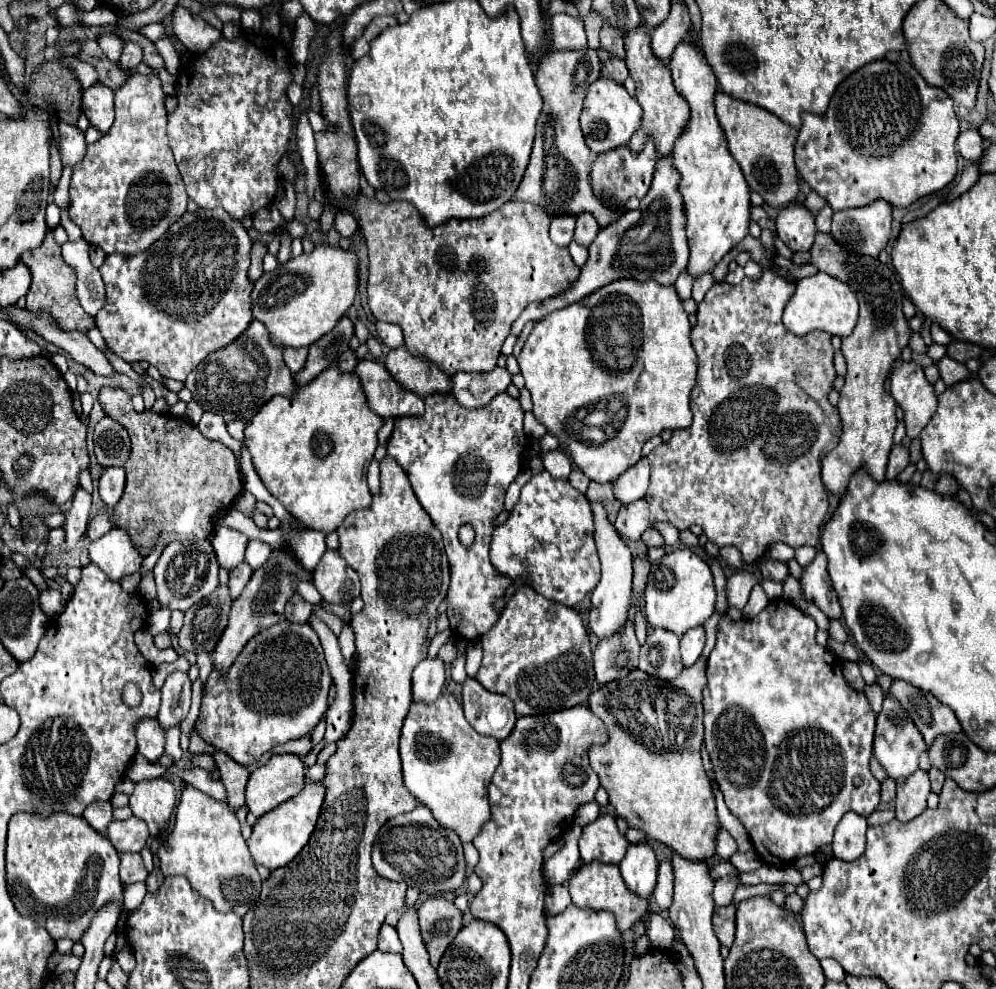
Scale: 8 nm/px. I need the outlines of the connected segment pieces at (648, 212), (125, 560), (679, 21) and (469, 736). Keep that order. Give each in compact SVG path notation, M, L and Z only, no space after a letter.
M658 159L652 187L640 201L640 207L624 211L616 221L600 229L598 237L590 247L590 257L586 265L580 269L580 277L572 283L572 287L542 303L530 303L514 321L510 333L520 335L522 327L528 321L532 319L538 321L556 309L564 309L584 299L584 295L590 295L596 289L614 283L616 279L636 279L636 281L654 279L660 285L674 285L678 275L684 271L686 263L688 263L688 241L684 235L684 211L678 193L678 175L676 169L672 167L672 159Z
M112 527L100 537L100 541L90 543L88 551L92 563L96 563L114 583L138 573L142 563L140 555L136 555L136 547L132 547L132 541L128 539L128 533L120 531L118 527Z
M672 1L672 15L666 19L666 23L662 23L660 27L656 27L652 31L652 51L654 51L654 55L664 65L668 65L676 45L682 43L688 33L690 33L688 9L680 3Z
M442 693L432 705L412 703L414 707L414 773L404 773L404 787L416 797L418 803L426 805L434 819L444 829L454 831L462 843L472 843L472 839L482 831L482 825L490 819L488 803L488 783L500 763L498 739L478 735L472 725L464 719L462 705L450 693Z

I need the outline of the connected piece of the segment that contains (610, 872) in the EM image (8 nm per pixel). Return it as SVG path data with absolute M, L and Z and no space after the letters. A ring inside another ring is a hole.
M604 863L582 865L568 881L568 887L570 887L572 903L576 907L586 907L586 909L594 909L594 911L610 911L616 917L616 927L620 933L628 931L644 915L644 911L648 907L648 903L644 903L644 899L636 899L636 895L632 895L624 887L618 867L612 867L612 865L604 865Z

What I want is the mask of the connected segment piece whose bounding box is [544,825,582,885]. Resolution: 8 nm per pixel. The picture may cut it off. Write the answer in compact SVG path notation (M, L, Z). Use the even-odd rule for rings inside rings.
M572 825L566 833L564 833L564 849L558 851L554 857L544 861L544 877L548 881L548 885L562 885L570 879L576 863L580 861L578 855L578 839L582 835L582 827L580 825Z

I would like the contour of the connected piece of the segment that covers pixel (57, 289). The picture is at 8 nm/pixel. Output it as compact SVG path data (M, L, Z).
M48 235L48 239L44 239L44 243L36 251L28 251L22 263L32 273L32 285L26 295L26 311L30 311L32 315L50 313L56 325L64 331L80 331L86 335L92 327L96 327L94 317L88 315L76 299L76 271L64 263L60 255L60 245L56 245L54 235Z

